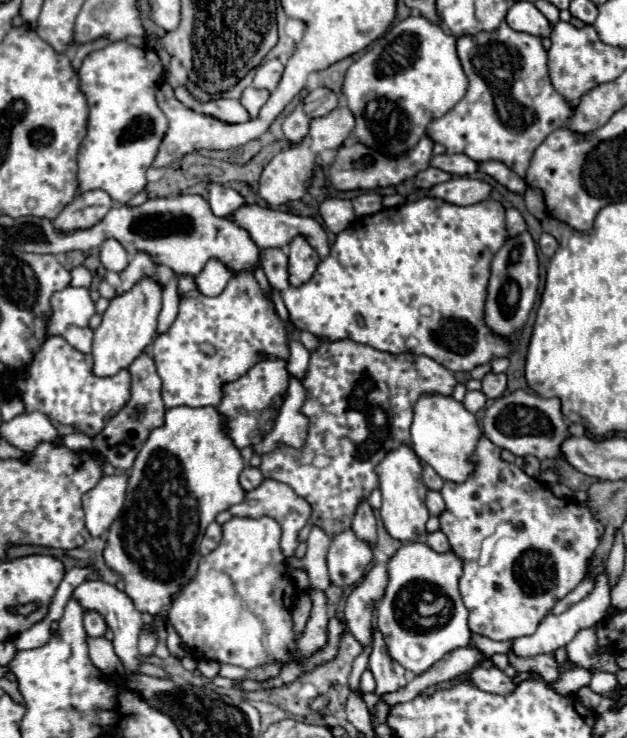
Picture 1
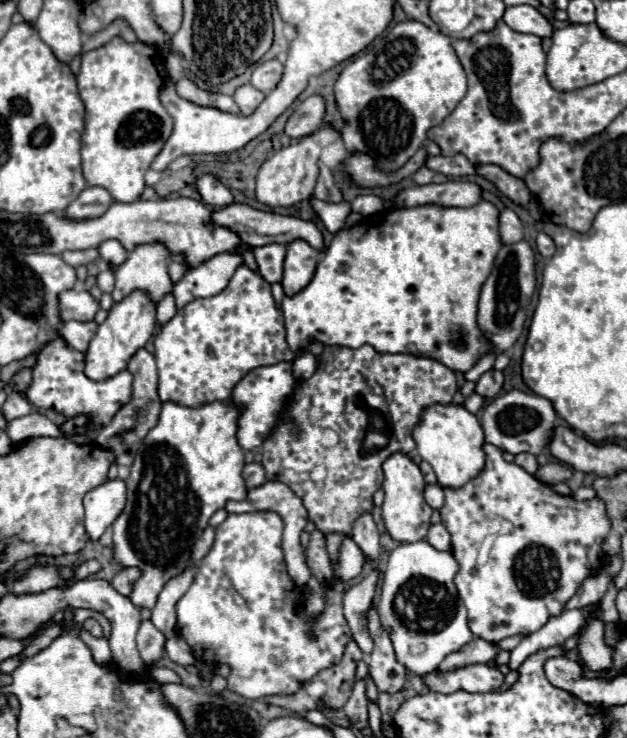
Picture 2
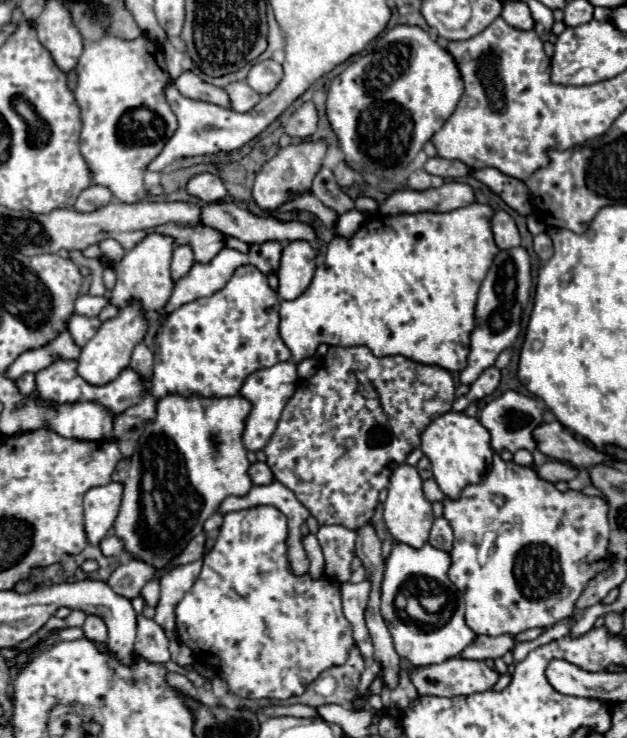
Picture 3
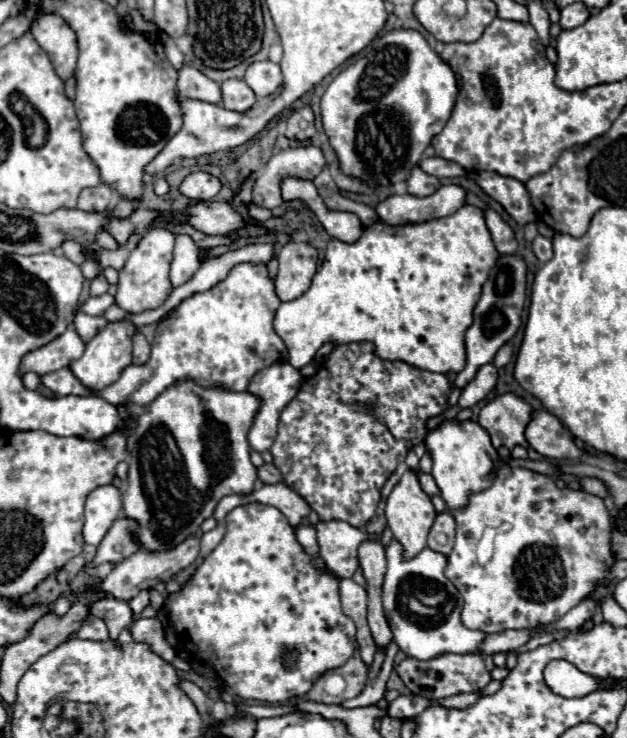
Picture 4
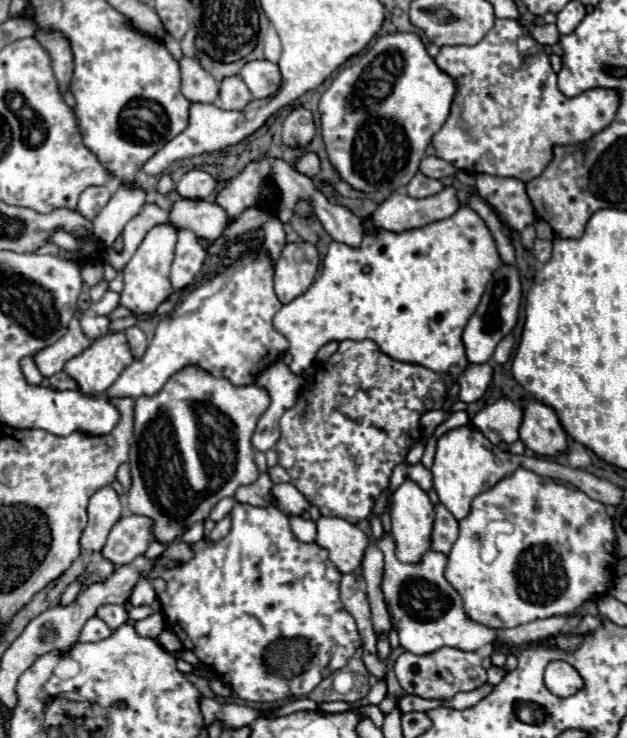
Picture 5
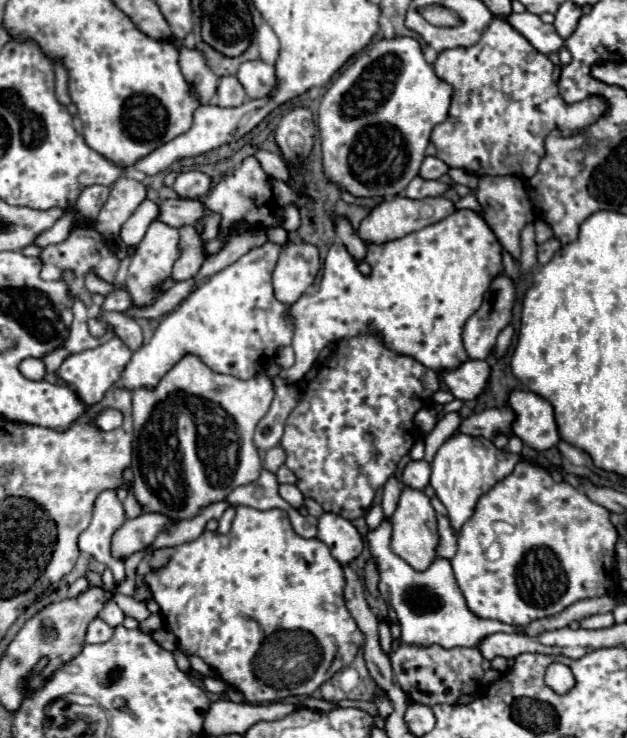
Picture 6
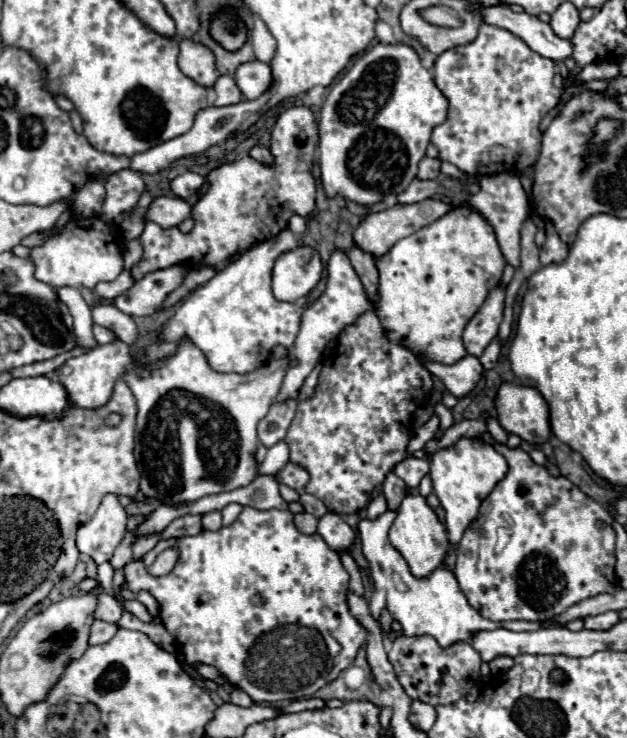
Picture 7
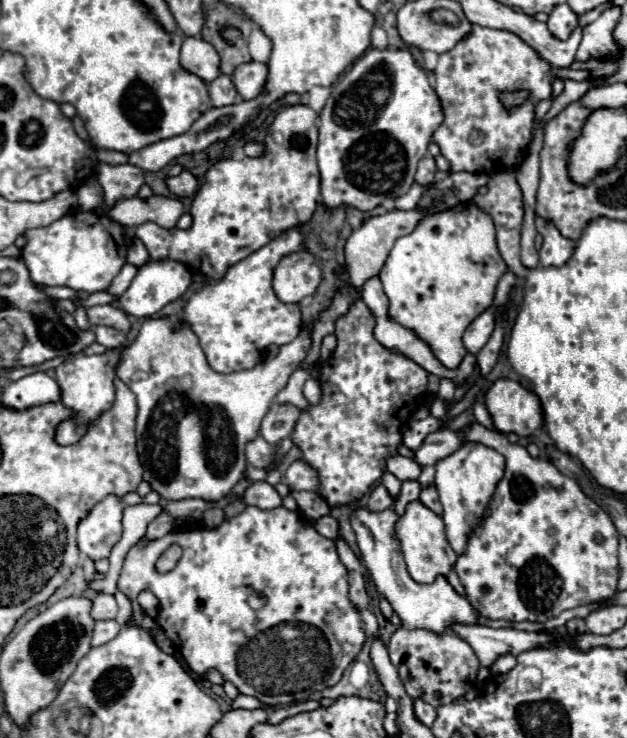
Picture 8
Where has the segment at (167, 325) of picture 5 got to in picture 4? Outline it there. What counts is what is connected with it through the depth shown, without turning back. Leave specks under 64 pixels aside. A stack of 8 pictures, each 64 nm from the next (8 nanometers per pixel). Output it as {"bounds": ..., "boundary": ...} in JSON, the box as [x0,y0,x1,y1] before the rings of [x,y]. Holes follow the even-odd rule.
{"bounds":[40,264,288,408],"boundary":[[[238,264],[224,282],[184,300],[164,316],[158,322],[148,364],[128,366],[122,376],[104,390],[88,390],[68,366],[48,372],[40,376],[40,380],[54,396],[100,396],[112,406],[128,408],[150,404],[158,394],[180,380],[192,380],[202,388],[242,392],[260,368],[268,368],[288,358],[286,344],[272,326],[278,306],[280,300],[274,292],[274,282],[268,278],[266,266]]]}

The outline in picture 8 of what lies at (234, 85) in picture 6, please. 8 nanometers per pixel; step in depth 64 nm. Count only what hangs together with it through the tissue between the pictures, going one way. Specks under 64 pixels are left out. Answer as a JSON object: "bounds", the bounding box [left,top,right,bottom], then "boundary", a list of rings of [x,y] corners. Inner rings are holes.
{"bounds":[208,74,238,106],"boundary":[[[220,74],[214,82],[208,84],[212,106],[226,106],[238,102],[238,90],[234,88],[234,82],[230,76]]]}

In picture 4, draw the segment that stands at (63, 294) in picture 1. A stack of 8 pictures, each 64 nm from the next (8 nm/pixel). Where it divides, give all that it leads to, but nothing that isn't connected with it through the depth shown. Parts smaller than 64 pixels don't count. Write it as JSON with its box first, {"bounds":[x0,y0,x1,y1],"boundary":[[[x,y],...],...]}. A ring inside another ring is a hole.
{"bounds":[80,294,114,316],"boundary":[[[102,294],[102,296],[98,296],[98,298],[88,298],[88,300],[80,306],[80,310],[86,312],[86,314],[90,314],[90,316],[100,316],[100,314],[104,314],[104,310],[106,310],[110,304],[114,304],[112,296],[110,296],[110,294]]]}

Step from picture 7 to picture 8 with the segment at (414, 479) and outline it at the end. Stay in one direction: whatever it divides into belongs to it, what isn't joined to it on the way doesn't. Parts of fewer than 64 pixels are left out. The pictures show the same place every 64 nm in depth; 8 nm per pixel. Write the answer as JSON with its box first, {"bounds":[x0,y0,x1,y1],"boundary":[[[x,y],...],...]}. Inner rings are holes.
{"bounds":[386,456,422,482],"boundary":[[[392,456],[392,458],[386,460],[386,470],[392,472],[396,478],[400,478],[404,482],[404,480],[418,480],[422,466],[412,458]]]}

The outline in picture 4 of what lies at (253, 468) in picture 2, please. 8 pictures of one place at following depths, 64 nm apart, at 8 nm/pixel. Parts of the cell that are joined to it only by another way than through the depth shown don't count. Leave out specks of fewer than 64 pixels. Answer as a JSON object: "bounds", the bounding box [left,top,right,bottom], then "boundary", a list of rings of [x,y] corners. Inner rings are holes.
{"bounds":[258,464,280,484],"boundary":[[[262,464],[258,468],[258,482],[260,484],[278,484],[280,472],[276,472],[276,468],[272,468],[272,464]]]}

